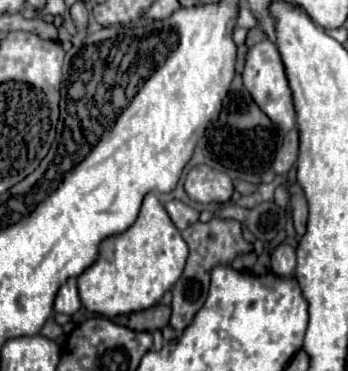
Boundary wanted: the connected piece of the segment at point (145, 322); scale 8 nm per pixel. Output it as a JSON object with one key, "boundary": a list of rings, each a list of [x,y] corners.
{"boundary":[[[159,303],[145,311],[137,311],[131,315],[119,315],[115,317],[115,321],[135,331],[157,331],[169,323],[169,317],[171,317],[171,307]]]}

